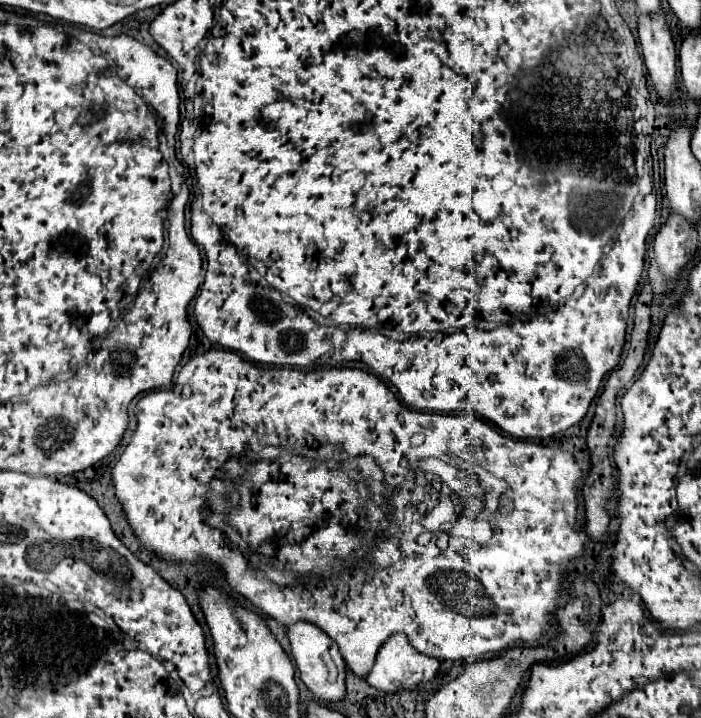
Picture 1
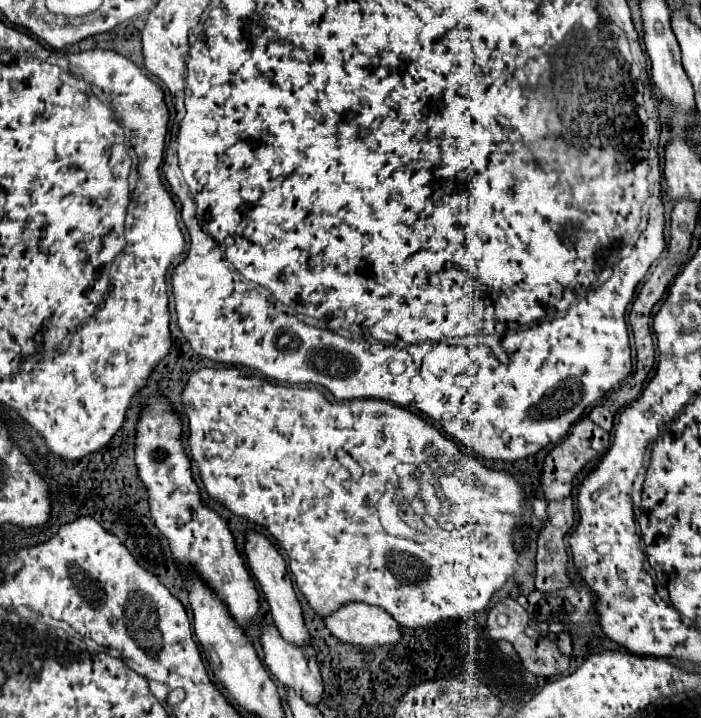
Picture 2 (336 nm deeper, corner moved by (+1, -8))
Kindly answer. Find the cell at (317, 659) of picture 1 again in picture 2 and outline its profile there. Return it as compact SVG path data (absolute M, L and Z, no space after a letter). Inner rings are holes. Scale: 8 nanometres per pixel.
M248 532L246 534L246 554L248 554L248 564L252 570L252 576L258 580L262 592L266 594L274 624L280 630L280 634L284 636L284 640L288 640L294 646L310 646L310 632L304 624L300 602L298 602L296 592L292 588L292 580L286 570L286 562L280 556L280 552L276 550L276 546L272 546L272 542L268 538L264 538L262 534Z

